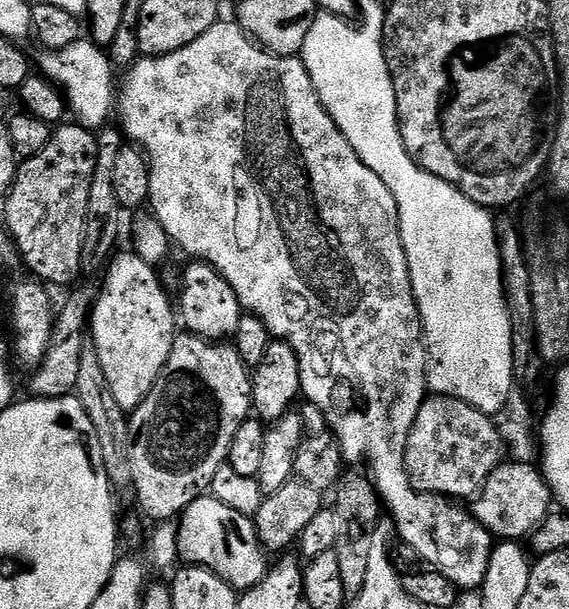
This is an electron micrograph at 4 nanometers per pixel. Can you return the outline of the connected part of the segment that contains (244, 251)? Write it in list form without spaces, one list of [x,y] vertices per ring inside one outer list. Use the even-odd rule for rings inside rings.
[[[229,19],[217,20],[215,25],[210,27],[210,31],[206,31],[202,35],[198,35],[198,39],[194,39],[194,43],[190,43],[186,47],[182,47],[182,51],[174,51],[165,57],[146,57],[141,56],[139,60],[131,66],[132,69],[128,73],[128,78],[124,81],[124,86],[120,89],[120,121],[122,132],[133,146],[139,147],[144,156],[148,159],[148,171],[150,173],[150,195],[148,196],[148,205],[150,206],[150,213],[155,217],[156,221],[164,228],[166,235],[169,237],[171,244],[181,249],[184,253],[189,253],[189,258],[205,261],[210,267],[214,267],[214,271],[218,271],[218,275],[222,275],[222,279],[226,279],[226,283],[230,283],[230,287],[234,289],[234,295],[238,295],[240,300],[241,310],[253,313],[255,317],[260,319],[262,323],[268,328],[269,334],[273,338],[287,341],[291,349],[296,353],[296,362],[298,363],[298,371],[300,372],[300,391],[304,401],[314,403],[318,410],[322,411],[324,416],[324,424],[330,430],[340,445],[341,455],[343,460],[349,466],[356,467],[359,461],[365,461],[366,472],[372,478],[372,483],[376,487],[376,492],[379,493],[380,499],[385,510],[392,512],[392,521],[396,524],[396,529],[400,532],[400,537],[409,545],[411,552],[424,561],[432,569],[437,569],[442,575],[446,575],[446,579],[450,579],[450,583],[454,583],[457,590],[464,591],[464,589],[472,589],[472,591],[479,590],[486,579],[486,567],[490,567],[490,559],[492,558],[492,551],[494,548],[494,538],[491,533],[487,533],[483,527],[478,524],[475,517],[467,508],[459,509],[459,504],[450,503],[449,498],[439,496],[435,493],[419,493],[410,483],[408,478],[408,468],[406,467],[406,459],[404,458],[404,448],[410,439],[410,431],[414,427],[414,419],[418,419],[418,411],[424,406],[426,394],[429,392],[428,388],[428,351],[424,348],[424,339],[420,327],[420,312],[416,307],[416,300],[412,295],[412,284],[410,283],[410,273],[408,271],[408,264],[406,263],[406,253],[402,247],[402,239],[400,238],[400,221],[398,219],[398,207],[394,203],[394,195],[390,195],[390,187],[386,187],[386,183],[382,183],[382,179],[378,179],[378,175],[374,175],[374,171],[370,171],[370,167],[366,167],[366,163],[362,163],[362,159],[358,159],[358,155],[354,151],[354,147],[350,147],[350,143],[346,139],[346,135],[342,135],[342,131],[334,123],[332,116],[324,110],[324,104],[318,99],[314,83],[310,79],[310,75],[306,71],[303,60],[299,56],[294,57],[279,57],[273,53],[268,52],[267,49],[260,48],[255,41],[252,40],[249,34],[245,33],[240,28],[235,20]]]

